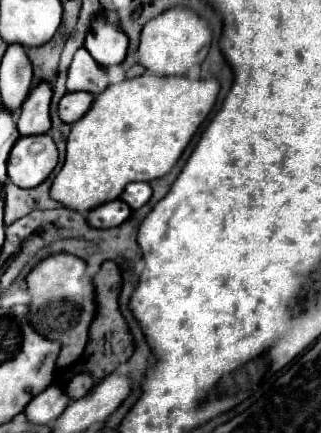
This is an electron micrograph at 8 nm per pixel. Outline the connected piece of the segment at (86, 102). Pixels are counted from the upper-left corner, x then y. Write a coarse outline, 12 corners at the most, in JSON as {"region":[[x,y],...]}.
{"region":[[67,92],[59,118],[77,122],[93,104],[89,92]]}

